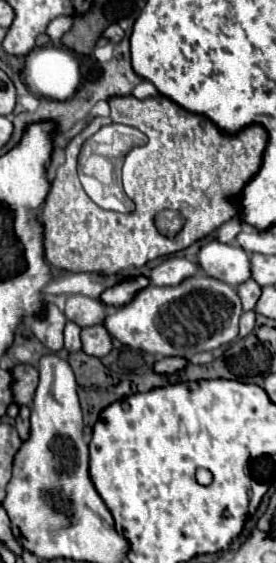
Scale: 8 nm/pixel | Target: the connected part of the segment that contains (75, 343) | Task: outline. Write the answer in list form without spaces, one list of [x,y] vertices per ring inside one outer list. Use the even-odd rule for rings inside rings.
[[[68,322],[64,328],[64,348],[68,352],[80,352],[82,350],[82,340],[80,340],[82,328],[74,322]]]

